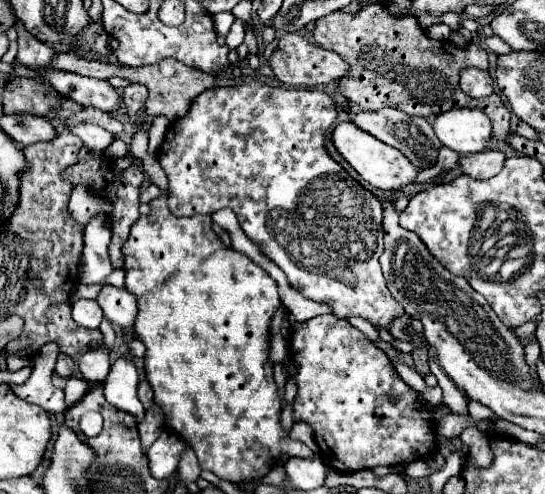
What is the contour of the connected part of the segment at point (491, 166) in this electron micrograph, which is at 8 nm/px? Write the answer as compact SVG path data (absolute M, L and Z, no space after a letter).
M486 149L476 155L466 155L460 159L462 173L474 179L490 179L502 171L506 155L498 149Z

